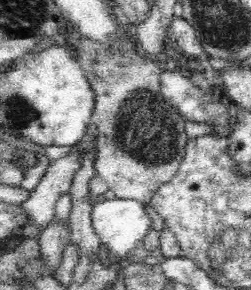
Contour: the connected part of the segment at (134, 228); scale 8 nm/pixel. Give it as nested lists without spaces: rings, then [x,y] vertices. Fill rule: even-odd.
[[[115,198],[115,200],[105,200],[99,204],[93,204],[93,226],[96,236],[99,237],[100,244],[107,244],[107,248],[118,258],[125,257],[137,246],[143,243],[143,238],[153,226],[153,220],[147,214],[146,204],[135,200],[125,200]]]

